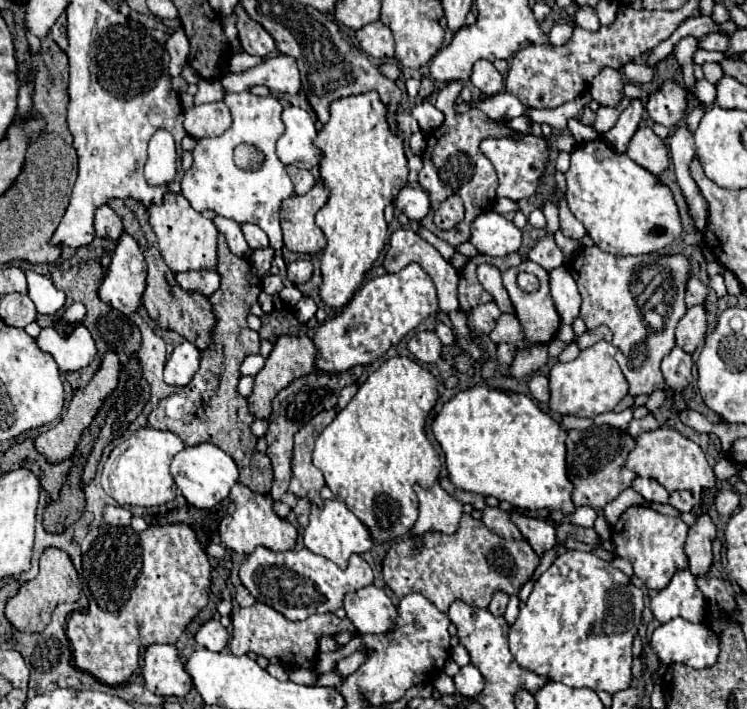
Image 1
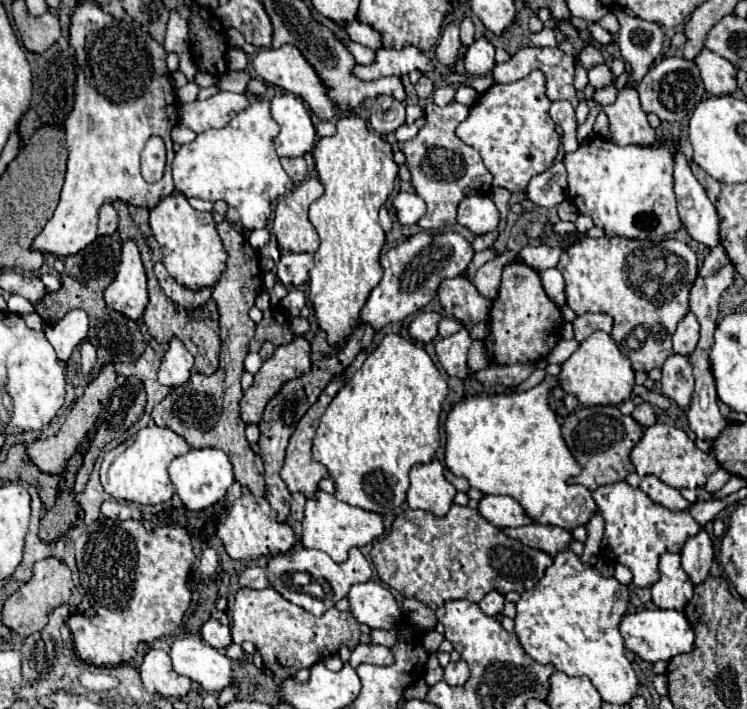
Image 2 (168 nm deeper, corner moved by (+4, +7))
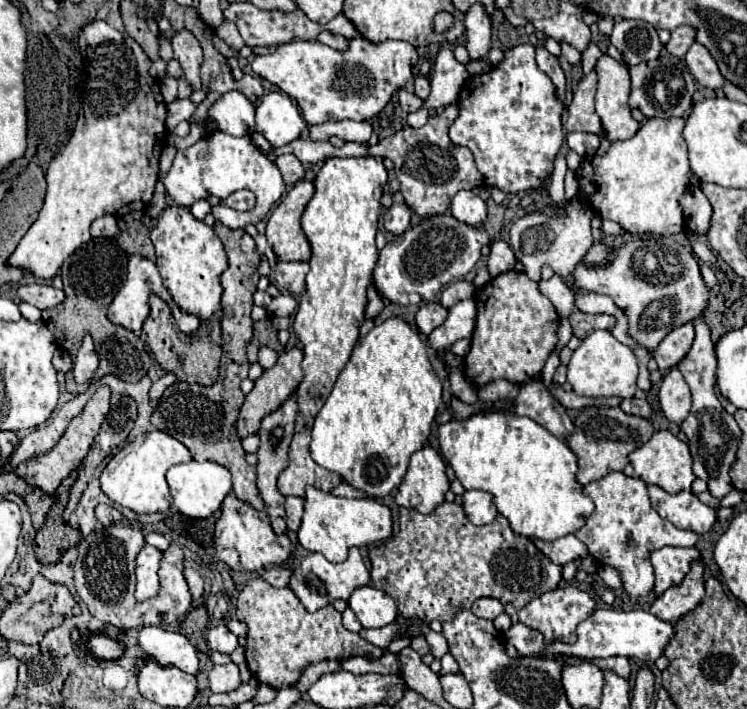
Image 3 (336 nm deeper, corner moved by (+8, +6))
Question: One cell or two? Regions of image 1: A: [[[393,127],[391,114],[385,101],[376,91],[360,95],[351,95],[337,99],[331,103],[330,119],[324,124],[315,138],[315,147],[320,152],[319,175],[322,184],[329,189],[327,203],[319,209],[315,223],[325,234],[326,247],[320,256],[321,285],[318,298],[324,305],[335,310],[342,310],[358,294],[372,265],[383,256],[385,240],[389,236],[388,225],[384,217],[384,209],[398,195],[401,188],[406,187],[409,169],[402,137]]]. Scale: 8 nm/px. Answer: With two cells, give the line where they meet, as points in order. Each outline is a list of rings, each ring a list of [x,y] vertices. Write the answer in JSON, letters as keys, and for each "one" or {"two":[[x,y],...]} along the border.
{"A":"one"}

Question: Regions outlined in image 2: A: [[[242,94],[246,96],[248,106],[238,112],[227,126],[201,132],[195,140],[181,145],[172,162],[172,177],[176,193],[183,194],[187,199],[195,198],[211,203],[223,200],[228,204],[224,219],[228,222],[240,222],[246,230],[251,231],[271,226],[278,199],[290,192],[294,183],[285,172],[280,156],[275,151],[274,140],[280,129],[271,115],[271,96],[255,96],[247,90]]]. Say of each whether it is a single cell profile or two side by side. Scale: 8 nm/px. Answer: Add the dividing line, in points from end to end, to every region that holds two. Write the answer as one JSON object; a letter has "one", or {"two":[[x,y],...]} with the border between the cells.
{"A":"one"}

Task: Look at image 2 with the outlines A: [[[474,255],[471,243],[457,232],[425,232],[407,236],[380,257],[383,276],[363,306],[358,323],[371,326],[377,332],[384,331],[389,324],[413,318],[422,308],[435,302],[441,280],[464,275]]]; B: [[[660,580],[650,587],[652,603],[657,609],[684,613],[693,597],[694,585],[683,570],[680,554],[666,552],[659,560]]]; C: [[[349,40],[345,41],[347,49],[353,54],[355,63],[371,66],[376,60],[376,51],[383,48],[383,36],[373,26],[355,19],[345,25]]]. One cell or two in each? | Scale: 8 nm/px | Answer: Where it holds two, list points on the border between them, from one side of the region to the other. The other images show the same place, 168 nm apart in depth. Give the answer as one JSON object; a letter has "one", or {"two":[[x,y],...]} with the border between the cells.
{"A":"one","B":"one","C":{"two":[[349,40],[363,45],[376,50]]}}

